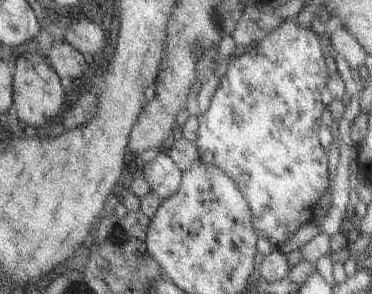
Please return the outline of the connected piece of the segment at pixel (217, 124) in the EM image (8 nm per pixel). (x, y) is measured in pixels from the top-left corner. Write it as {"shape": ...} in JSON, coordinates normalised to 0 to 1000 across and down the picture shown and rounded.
{"shape":[[[761,65],[758,75],[707,133],[661,153],[659,170],[653,170],[637,197],[626,197],[626,204],[616,211],[610,238],[599,245],[599,259],[591,262],[581,306],[570,316],[556,371],[540,391],[532,391],[532,442],[527,446],[524,480],[532,514],[532,544],[540,544],[546,554],[573,558],[629,616],[672,711],[677,762],[688,799],[718,810],[734,844],[763,820],[777,796],[804,776],[804,769],[836,755],[841,714],[863,667],[876,653],[882,633],[882,541],[876,517],[855,476],[855,429],[866,415],[860,391],[871,367],[860,347],[860,313],[882,272],[868,184],[863,184],[868,170],[863,170],[858,139],[858,122],[852,122],[836,95],[820,95],[820,88],[793,82],[788,65]]]}

